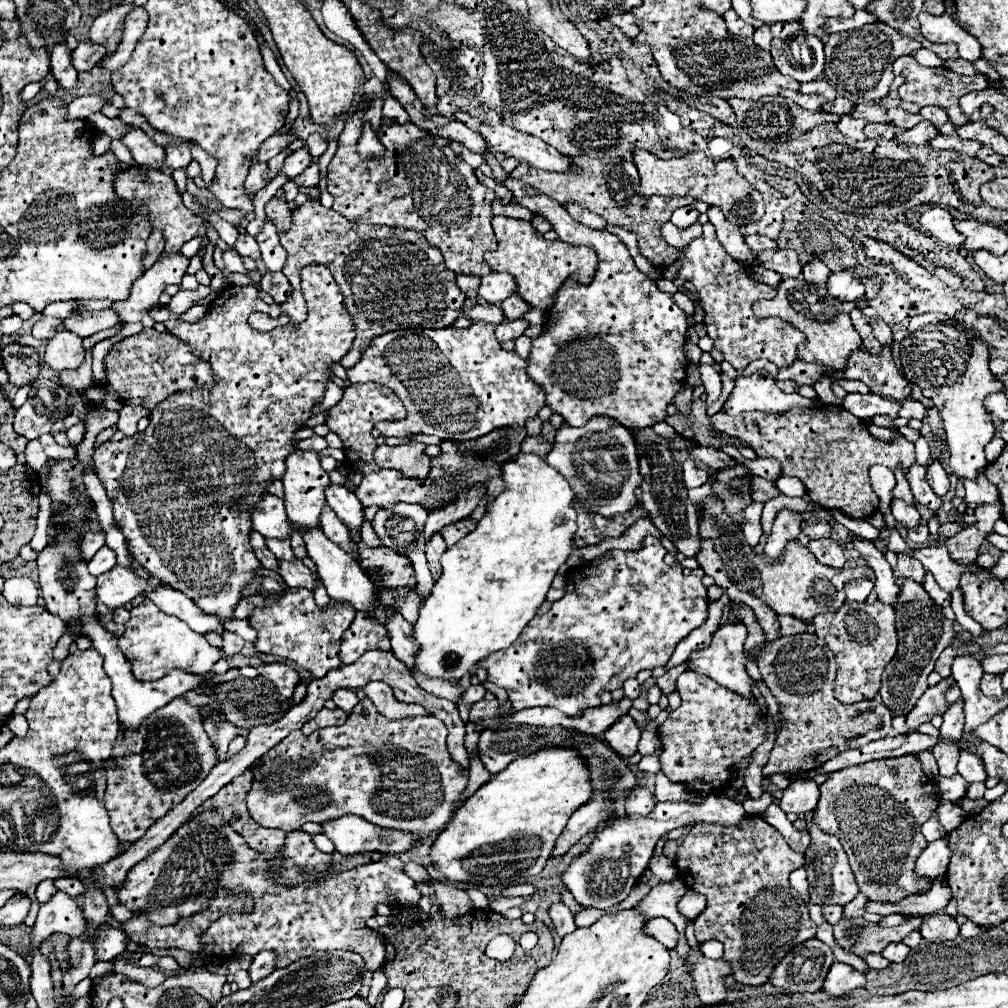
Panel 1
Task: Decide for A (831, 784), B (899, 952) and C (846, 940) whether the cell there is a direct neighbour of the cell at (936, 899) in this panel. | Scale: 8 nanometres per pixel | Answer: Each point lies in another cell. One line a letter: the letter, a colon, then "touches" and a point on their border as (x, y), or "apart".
A: touches (903, 899)
B: apart
C: touches (916, 915)

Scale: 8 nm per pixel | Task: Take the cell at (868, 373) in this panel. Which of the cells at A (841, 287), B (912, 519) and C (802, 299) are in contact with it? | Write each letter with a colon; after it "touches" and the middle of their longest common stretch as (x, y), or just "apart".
A: apart
B: apart
C: touches (846, 361)

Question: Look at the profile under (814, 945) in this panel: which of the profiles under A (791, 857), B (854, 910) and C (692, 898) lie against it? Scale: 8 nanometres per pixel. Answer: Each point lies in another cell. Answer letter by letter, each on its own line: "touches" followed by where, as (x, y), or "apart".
A: touches (786, 954)
B: apart
C: apart

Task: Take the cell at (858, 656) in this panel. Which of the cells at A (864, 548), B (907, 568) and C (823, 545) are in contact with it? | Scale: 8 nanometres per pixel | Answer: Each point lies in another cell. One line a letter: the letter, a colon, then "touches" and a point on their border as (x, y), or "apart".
A: touches (885, 603)
B: apart
C: apart

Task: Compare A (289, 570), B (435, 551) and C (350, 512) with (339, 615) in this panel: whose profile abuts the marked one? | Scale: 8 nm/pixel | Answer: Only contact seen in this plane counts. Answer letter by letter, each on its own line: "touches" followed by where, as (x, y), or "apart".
A: touches (301, 587)
B: apart
C: apart

